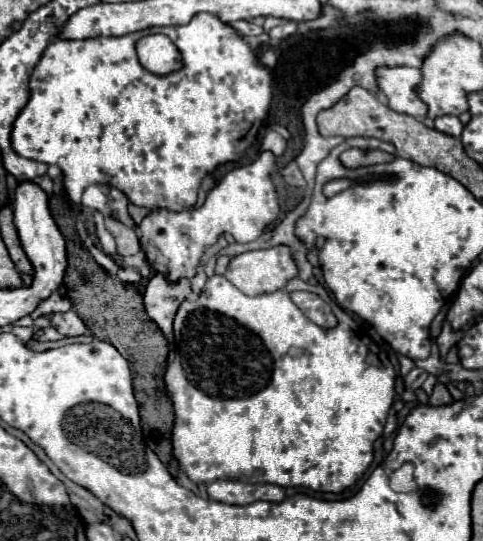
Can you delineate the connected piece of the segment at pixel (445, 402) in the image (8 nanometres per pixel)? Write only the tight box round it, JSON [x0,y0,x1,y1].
[429,384,453,406]

